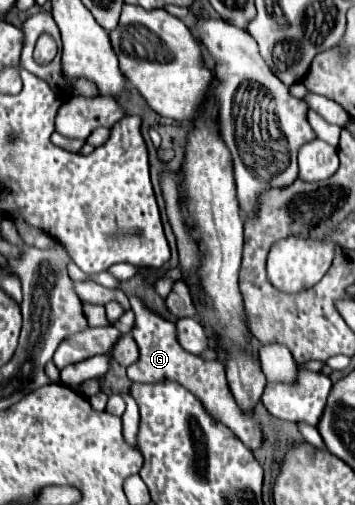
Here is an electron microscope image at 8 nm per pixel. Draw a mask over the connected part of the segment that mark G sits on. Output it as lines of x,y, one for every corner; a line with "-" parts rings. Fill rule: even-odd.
137,295
129,297
131,309
135,311
135,327
131,331
133,339
139,345
139,361
127,369
127,377
133,383
161,383
161,381
175,381
183,385
187,391
191,391
203,407
213,415
213,419
227,425
251,451
257,451
263,447
263,429
255,415
251,411
241,411
237,407
237,401
233,399
233,393
227,387
225,379
225,367
221,361
207,361
193,353
187,353
177,343
177,329
175,323
167,321
153,309
149,309

